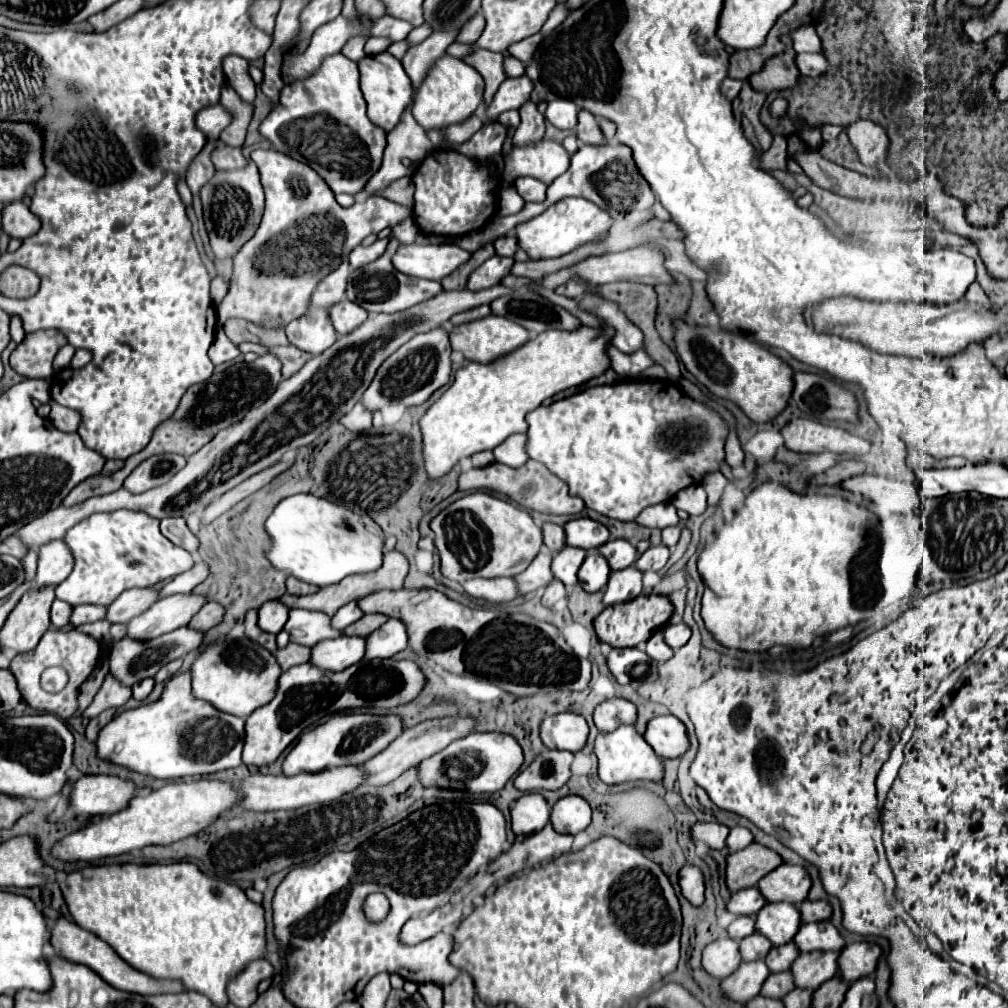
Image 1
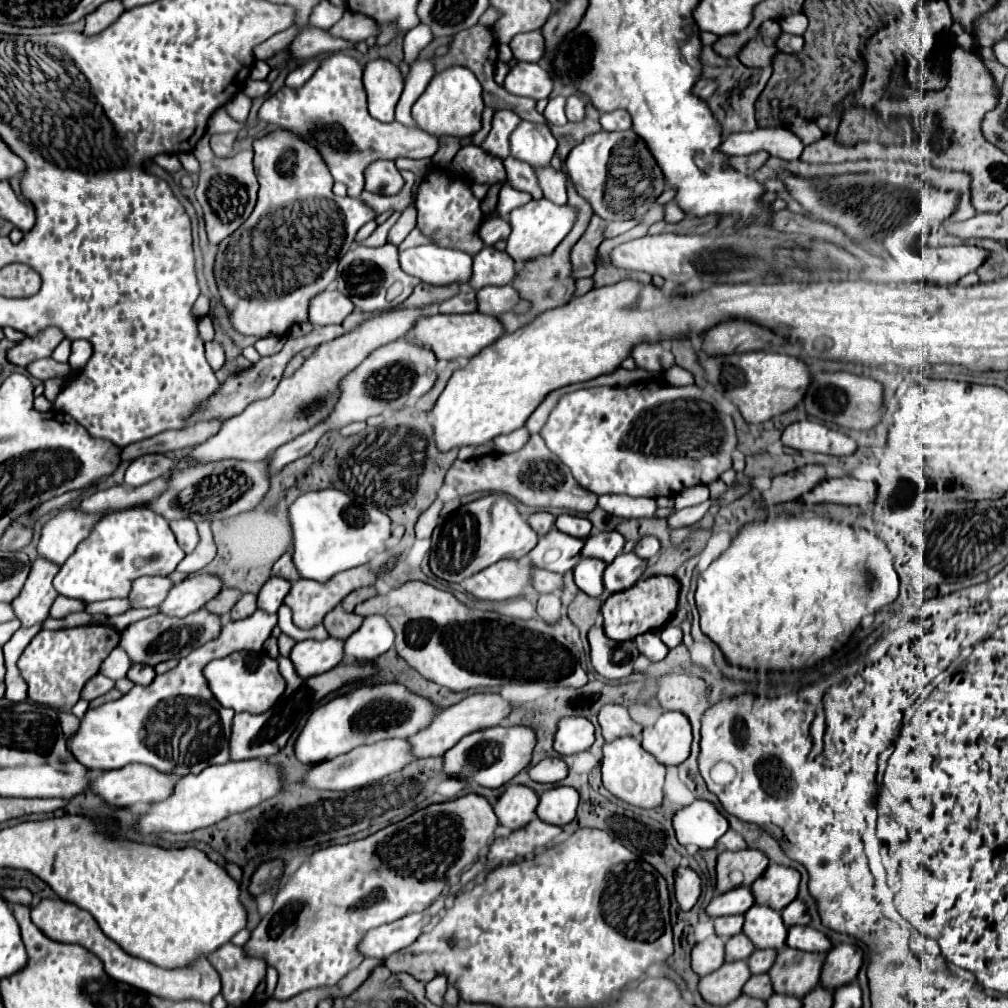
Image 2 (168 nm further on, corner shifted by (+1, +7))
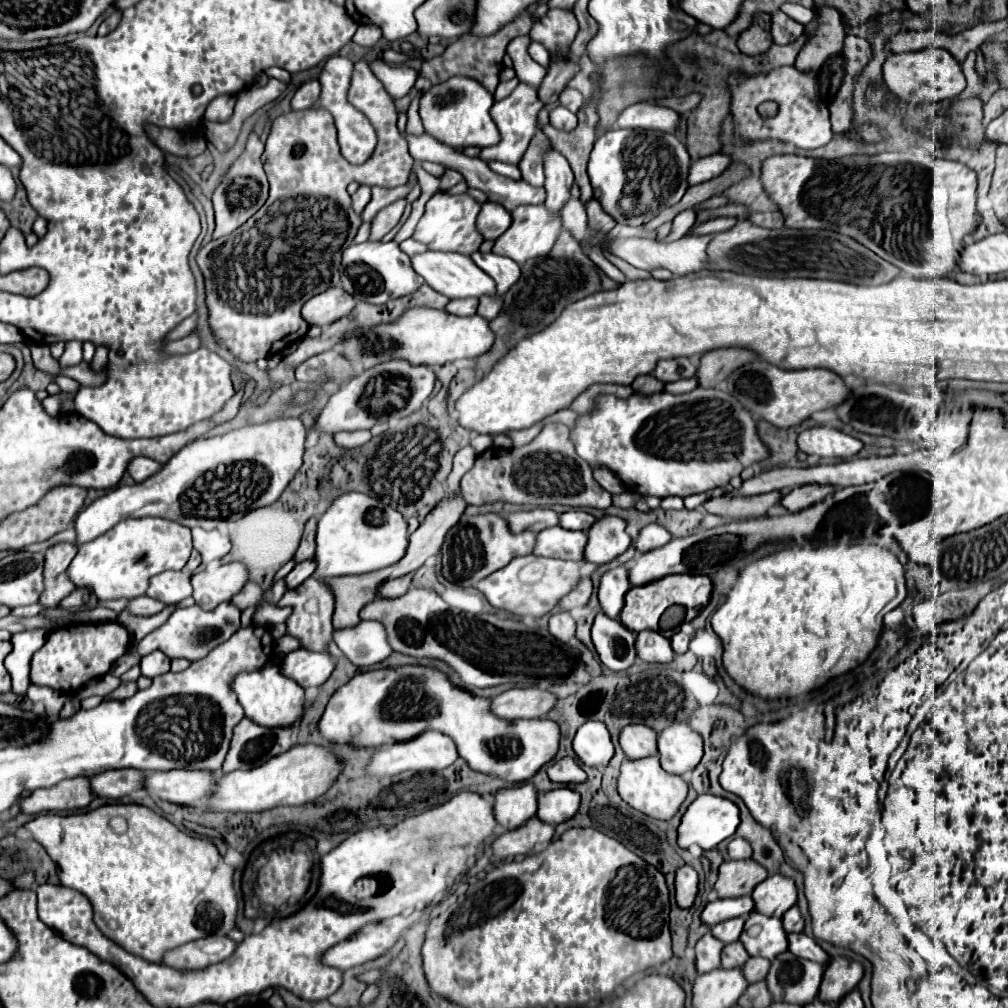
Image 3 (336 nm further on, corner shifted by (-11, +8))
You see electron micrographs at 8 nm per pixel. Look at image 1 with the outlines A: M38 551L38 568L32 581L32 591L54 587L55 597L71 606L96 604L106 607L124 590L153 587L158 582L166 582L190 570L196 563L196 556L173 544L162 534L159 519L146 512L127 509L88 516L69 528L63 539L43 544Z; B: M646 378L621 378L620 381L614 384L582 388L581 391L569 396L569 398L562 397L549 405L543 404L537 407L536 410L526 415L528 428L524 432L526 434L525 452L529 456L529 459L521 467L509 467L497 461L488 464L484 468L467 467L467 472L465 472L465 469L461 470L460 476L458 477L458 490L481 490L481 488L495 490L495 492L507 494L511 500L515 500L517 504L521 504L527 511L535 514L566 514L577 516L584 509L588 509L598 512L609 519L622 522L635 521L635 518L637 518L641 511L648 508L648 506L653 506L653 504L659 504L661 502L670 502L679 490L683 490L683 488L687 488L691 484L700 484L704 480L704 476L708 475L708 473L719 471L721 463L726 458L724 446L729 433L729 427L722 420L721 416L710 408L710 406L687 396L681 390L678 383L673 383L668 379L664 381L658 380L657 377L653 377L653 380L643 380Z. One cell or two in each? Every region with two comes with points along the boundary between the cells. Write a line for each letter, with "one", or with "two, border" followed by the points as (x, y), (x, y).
A: two, border (62, 539), (70, 551), (73, 565), (70, 572), (53, 586)
B: two, border (529, 459), (539, 460), (559, 477), (568, 487), (568, 493), (575, 495), (584, 508)

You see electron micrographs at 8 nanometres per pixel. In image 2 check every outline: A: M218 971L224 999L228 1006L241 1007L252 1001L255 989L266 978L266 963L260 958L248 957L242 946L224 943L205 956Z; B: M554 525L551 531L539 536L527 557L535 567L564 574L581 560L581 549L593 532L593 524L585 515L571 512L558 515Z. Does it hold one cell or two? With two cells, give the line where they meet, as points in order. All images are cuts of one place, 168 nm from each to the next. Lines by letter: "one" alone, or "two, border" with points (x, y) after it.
A: one
B: two, border (554, 526), (564, 533), (583, 540)

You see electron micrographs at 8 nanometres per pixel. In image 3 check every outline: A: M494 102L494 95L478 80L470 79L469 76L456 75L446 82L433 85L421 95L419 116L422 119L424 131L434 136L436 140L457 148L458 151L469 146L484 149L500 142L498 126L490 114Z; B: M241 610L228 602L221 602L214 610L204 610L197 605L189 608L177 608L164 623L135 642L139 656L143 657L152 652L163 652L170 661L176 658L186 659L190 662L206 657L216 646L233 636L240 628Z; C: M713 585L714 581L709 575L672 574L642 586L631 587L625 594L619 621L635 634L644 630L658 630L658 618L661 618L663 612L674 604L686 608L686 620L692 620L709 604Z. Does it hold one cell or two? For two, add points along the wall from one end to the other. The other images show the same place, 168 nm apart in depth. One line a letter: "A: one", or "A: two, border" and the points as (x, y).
A: one
B: one
C: one

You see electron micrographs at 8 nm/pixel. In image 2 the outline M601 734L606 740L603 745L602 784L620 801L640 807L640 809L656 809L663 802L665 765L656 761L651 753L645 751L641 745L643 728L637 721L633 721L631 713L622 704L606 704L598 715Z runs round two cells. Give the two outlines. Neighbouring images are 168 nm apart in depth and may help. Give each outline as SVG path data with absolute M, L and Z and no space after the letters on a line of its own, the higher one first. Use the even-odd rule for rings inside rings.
M606 704L599 712L598 723L606 742L622 737L641 738L643 728L633 721L631 713L622 704Z
M622 737L603 745L602 784L620 801L640 807L640 809L656 809L663 802L665 765L656 761L651 753L645 751L641 740L635 737Z

